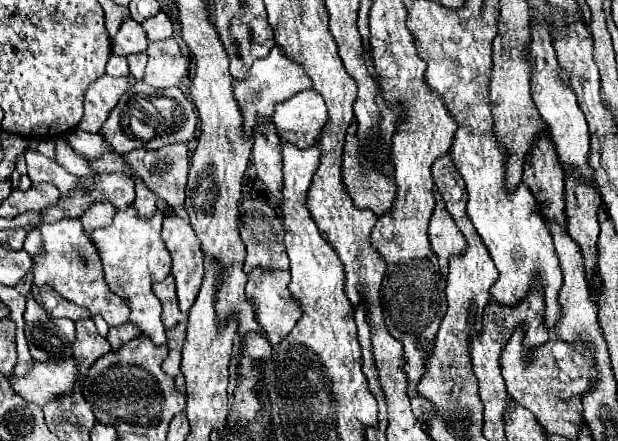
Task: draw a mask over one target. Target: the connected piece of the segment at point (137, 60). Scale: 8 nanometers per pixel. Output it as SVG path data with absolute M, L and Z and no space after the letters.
M130 54L130 56L128 56L130 72L134 74L136 80L142 80L142 76L144 76L144 68L146 68L146 60L148 60L146 54Z

